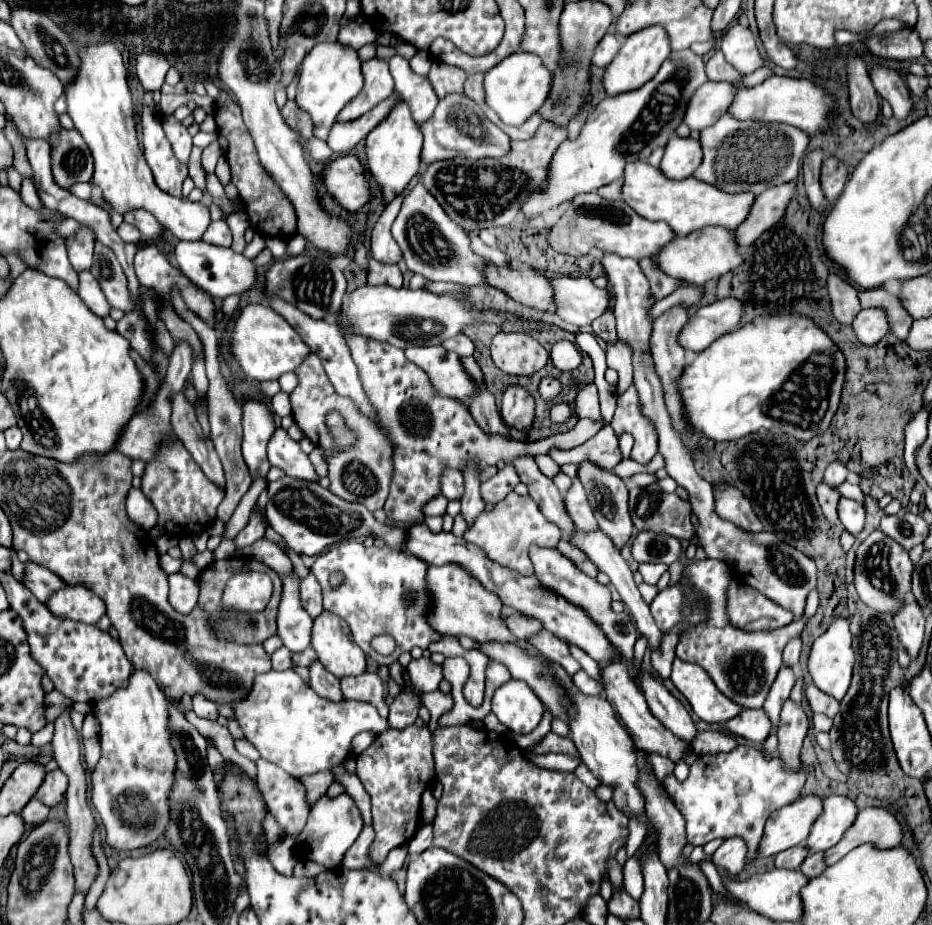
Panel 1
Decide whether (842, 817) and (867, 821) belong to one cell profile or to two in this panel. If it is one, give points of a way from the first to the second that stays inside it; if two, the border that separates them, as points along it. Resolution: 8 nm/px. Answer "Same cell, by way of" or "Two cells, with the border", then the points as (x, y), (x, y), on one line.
Two cells, with the border (825, 851), (832, 848), (832, 846), (836, 846), (844, 838), (844, 834), (856, 821), (861, 807)

